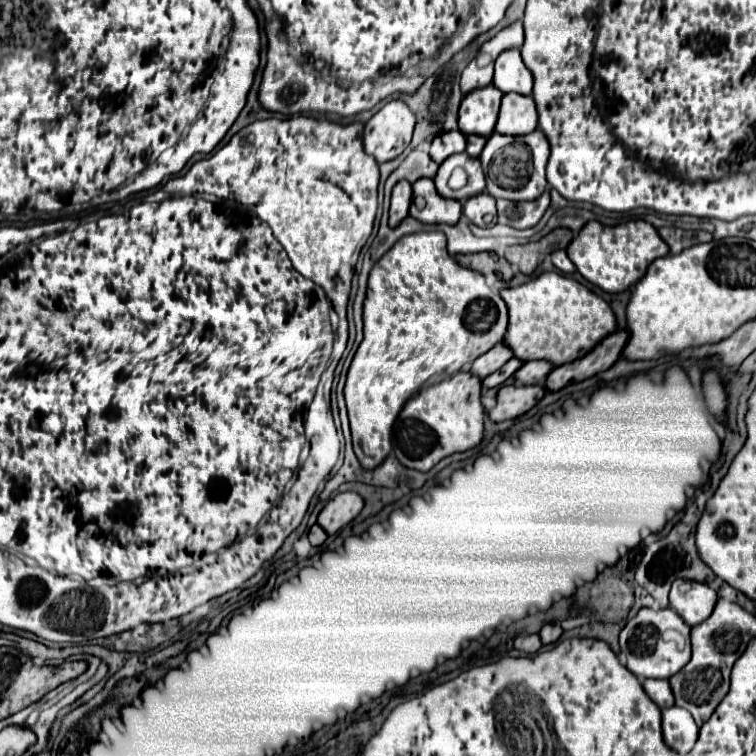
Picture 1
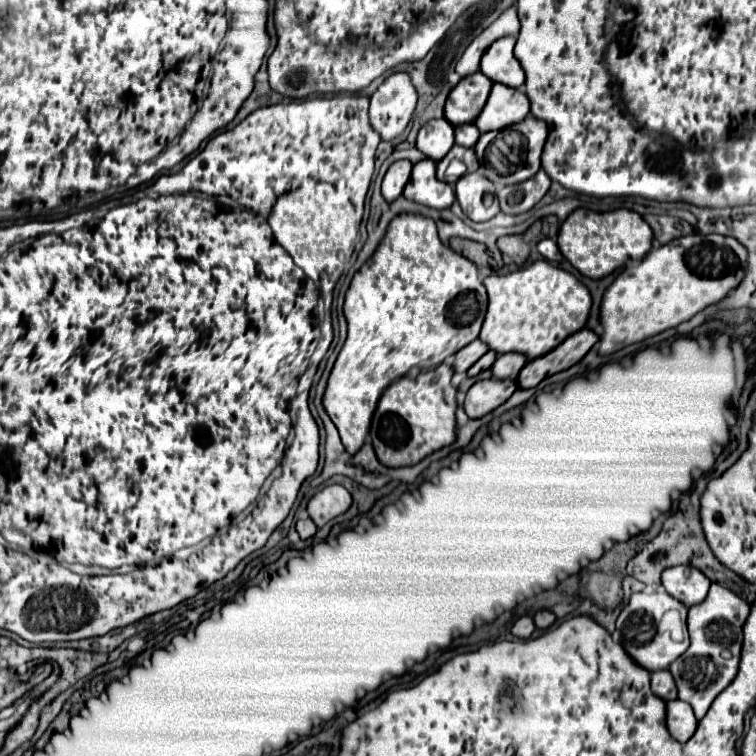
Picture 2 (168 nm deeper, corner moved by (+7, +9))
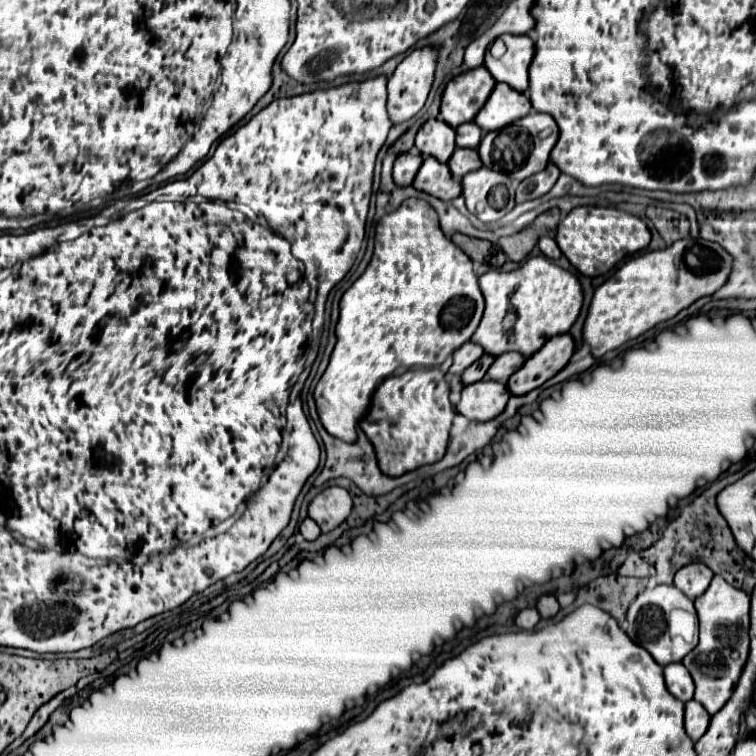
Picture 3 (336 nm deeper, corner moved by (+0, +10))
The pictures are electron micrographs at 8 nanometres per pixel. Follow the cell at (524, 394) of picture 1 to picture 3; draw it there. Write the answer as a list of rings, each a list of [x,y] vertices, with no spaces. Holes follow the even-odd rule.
[[[483,379],[471,385],[465,385],[457,411],[469,421],[491,421],[505,411],[511,393],[507,385],[491,379]]]

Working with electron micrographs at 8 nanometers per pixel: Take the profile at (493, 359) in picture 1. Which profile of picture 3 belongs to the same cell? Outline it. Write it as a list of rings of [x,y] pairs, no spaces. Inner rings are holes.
[[[473,341],[463,343],[463,345],[453,353],[453,365],[451,365],[449,373],[461,375],[461,373],[463,373],[469,365],[473,365],[483,353],[485,353],[483,347],[481,347],[481,345],[475,345]]]

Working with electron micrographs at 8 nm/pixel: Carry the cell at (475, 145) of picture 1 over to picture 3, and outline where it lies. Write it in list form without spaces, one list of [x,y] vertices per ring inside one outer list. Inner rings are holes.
[[[463,123],[455,131],[457,131],[457,147],[473,147],[475,149],[483,137],[483,131],[475,123]]]

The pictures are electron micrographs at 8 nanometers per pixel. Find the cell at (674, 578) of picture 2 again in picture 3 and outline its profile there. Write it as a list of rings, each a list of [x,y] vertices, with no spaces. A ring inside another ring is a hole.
[[[689,563],[675,573],[675,587],[689,599],[697,599],[709,587],[713,571],[703,563]]]

